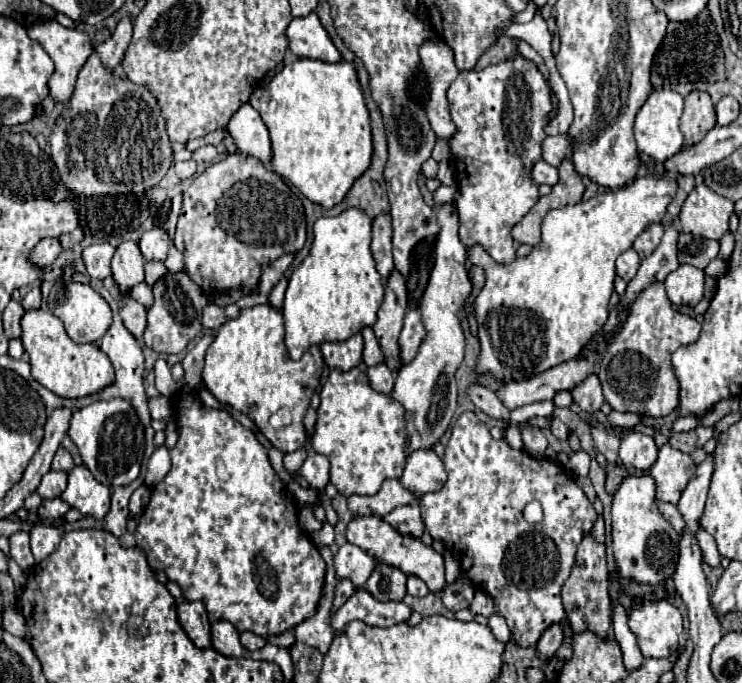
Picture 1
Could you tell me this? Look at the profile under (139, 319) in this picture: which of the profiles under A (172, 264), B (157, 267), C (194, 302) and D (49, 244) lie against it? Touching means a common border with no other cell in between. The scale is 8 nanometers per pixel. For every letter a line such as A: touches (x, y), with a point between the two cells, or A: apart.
A: apart
B: apart
C: touches (146, 324)
D: apart

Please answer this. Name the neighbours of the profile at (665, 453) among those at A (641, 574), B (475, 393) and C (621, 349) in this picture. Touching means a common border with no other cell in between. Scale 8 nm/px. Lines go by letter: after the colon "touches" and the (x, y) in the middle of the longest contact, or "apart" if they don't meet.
A: touches (654, 484)
B: apart
C: apart

